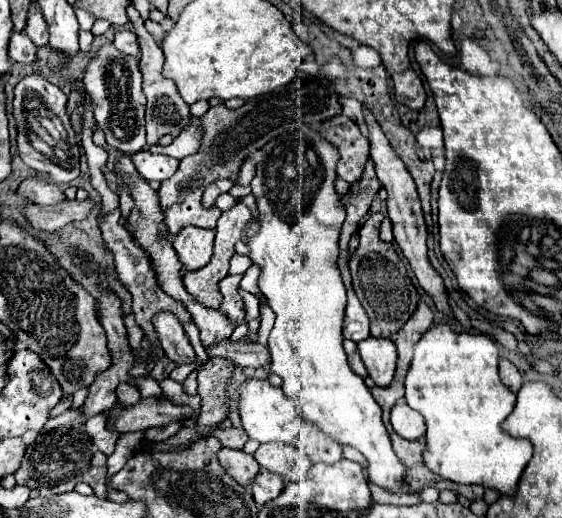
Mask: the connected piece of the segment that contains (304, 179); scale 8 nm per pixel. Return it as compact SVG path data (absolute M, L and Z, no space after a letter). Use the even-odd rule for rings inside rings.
M314 130L282 134L270 140L262 148L264 156L256 164L256 176L252 180L252 194L256 196L256 206L260 212L260 232L248 240L250 258L262 268L258 286L268 298L268 306L276 314L274 328L268 336L268 348L272 354L270 372L278 374L284 384L282 392L300 404L302 414L312 422L322 434L338 442L340 446L352 446L366 458L366 480L368 484L380 486L394 494L408 494L410 488L402 484L406 466L394 454L390 446L388 432L382 424L382 410L372 398L368 386L358 378L348 362L342 348L342 322L346 308L346 290L336 266L338 260L338 234L344 222L344 208L334 190L338 152L330 142L322 140Z

